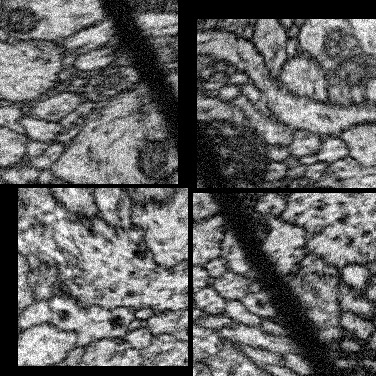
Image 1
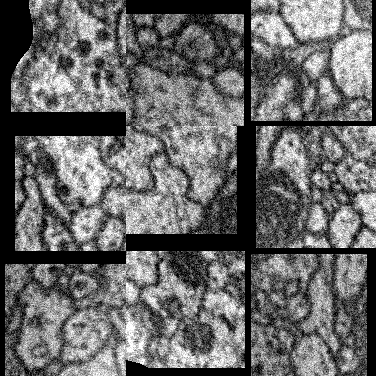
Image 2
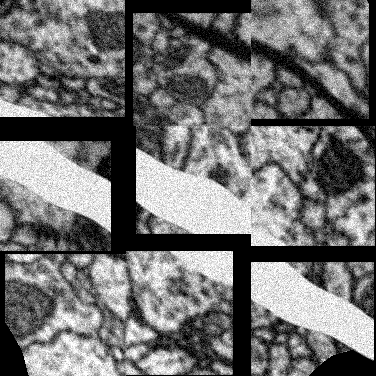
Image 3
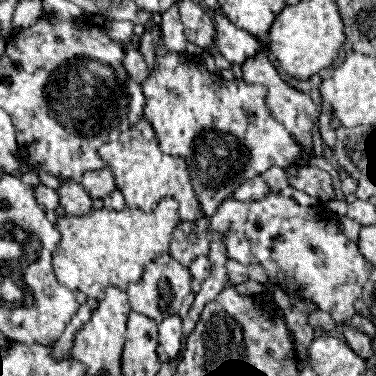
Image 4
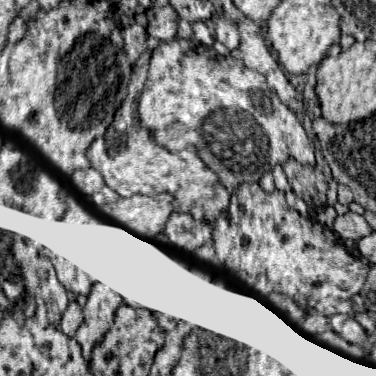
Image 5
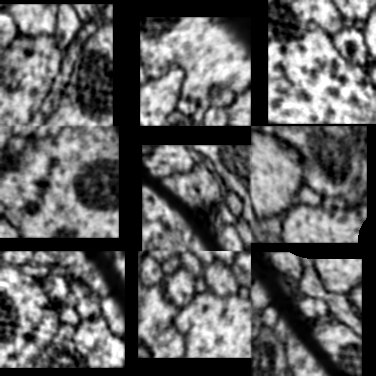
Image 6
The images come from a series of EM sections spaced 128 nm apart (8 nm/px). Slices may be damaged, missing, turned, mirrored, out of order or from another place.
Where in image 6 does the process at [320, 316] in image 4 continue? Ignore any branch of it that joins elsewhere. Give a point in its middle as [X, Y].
[88, 310]

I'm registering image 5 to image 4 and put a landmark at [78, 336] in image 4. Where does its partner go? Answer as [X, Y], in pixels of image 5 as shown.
[72, 336]

